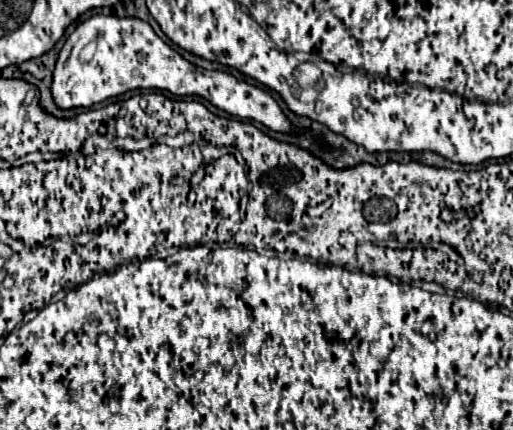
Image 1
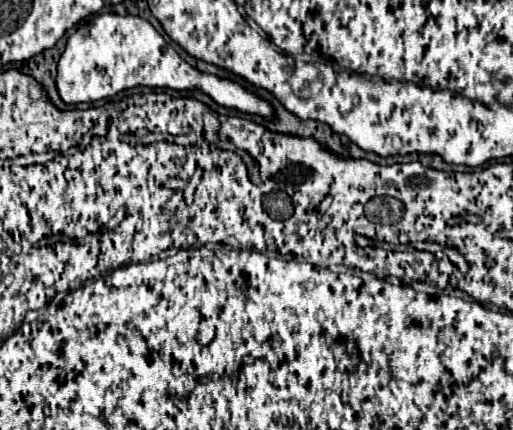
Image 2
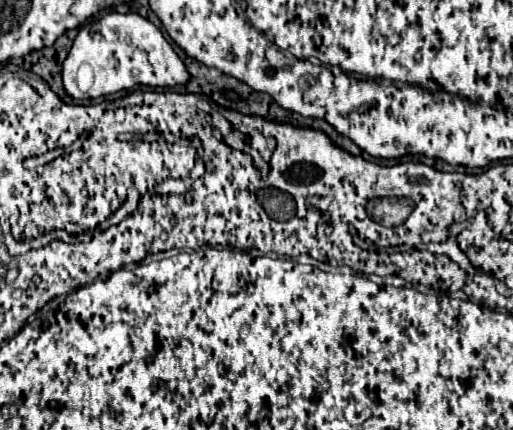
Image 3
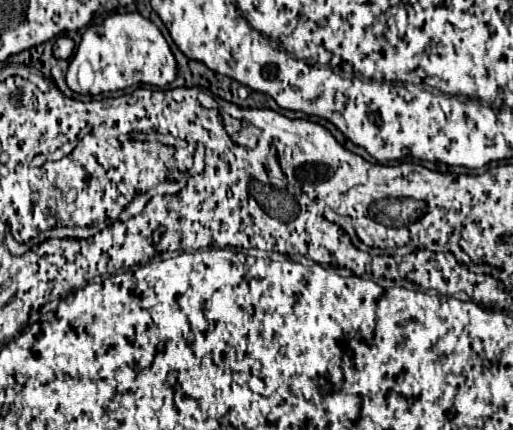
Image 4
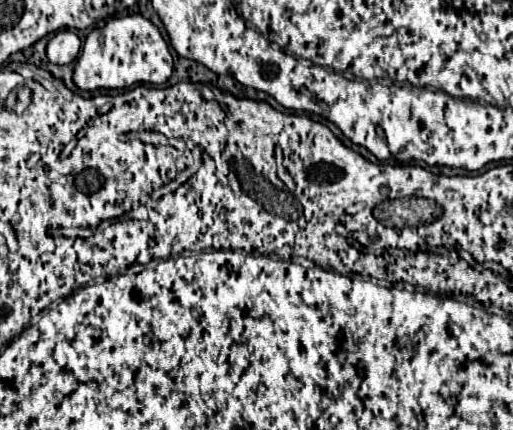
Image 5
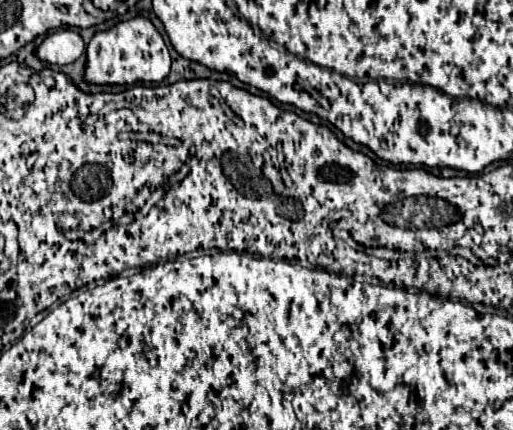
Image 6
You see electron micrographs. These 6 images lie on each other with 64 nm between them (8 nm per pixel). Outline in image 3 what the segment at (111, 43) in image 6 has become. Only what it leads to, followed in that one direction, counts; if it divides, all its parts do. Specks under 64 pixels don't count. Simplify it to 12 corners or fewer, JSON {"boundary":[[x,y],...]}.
{"boundary":[[140,14],[84,24],[62,62],[70,98],[190,74]]}

